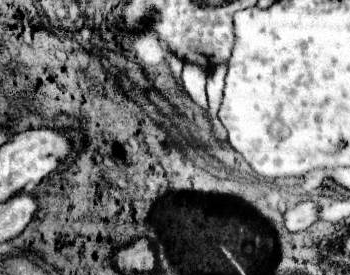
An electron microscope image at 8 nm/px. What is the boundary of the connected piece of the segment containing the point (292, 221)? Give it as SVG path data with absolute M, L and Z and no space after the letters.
M313 200L303 202L295 210L285 212L285 226L291 232L309 230L317 220L319 220L319 204Z

